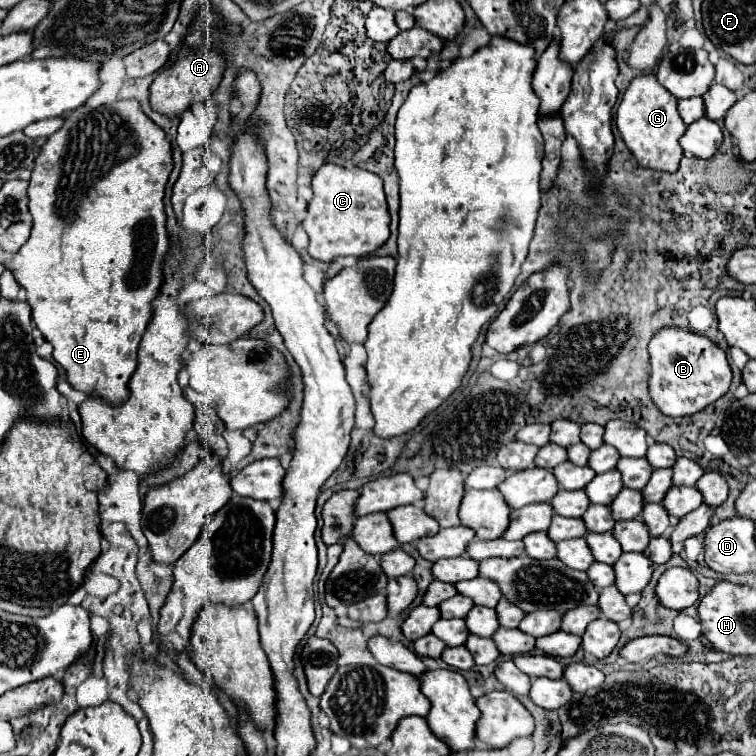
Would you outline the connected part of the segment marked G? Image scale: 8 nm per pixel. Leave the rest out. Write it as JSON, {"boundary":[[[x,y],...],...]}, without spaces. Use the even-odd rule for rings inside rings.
{"boundary":[[[654,74],[638,76],[630,82],[618,106],[616,126],[622,134],[624,144],[628,146],[628,150],[632,152],[632,156],[642,168],[668,172],[668,174],[678,170],[678,164],[682,160],[682,148],[678,140],[682,138],[686,124],[678,114],[678,100],[670,92],[666,92],[662,84],[658,84]]]}

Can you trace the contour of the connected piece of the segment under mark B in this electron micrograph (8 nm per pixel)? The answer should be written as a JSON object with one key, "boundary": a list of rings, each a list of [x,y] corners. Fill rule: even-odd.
{"boundary":[[[662,328],[650,340],[648,350],[652,362],[648,382],[650,396],[666,416],[688,416],[700,412],[724,396],[732,384],[732,370],[726,352],[702,334],[682,328]]]}

